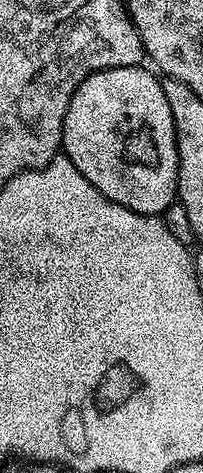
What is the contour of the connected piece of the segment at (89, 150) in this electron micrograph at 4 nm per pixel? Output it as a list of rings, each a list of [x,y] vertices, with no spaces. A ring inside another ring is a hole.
[[[144,65],[120,66],[119,68],[111,68],[109,70],[97,70],[94,74],[89,74],[85,77],[79,84],[77,91],[71,96],[71,104],[67,108],[67,116],[63,120],[61,150],[63,151],[64,157],[67,159],[70,167],[72,167],[76,173],[87,176],[87,180],[91,180],[91,184],[95,184],[95,188],[99,188],[99,192],[103,192],[103,196],[107,200],[111,200],[115,204],[123,204],[123,208],[131,208],[131,212],[156,214],[161,216],[164,215],[165,211],[168,210],[170,206],[178,201],[177,137],[173,131],[171,108],[167,108],[167,96],[163,96],[161,78],[158,77],[152,69],[149,69],[150,71],[145,69],[146,67]]]

